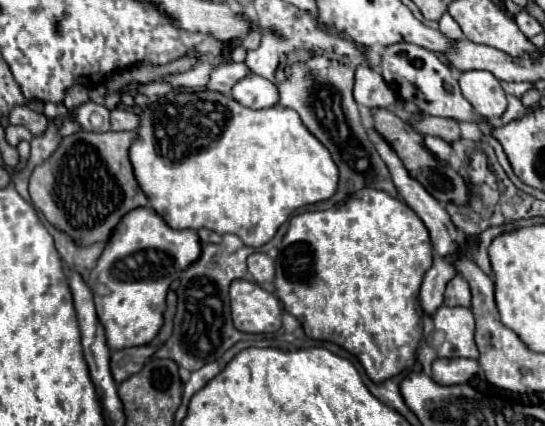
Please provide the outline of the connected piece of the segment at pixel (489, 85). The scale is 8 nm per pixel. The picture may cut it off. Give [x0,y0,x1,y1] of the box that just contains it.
[459,70,507,120]

